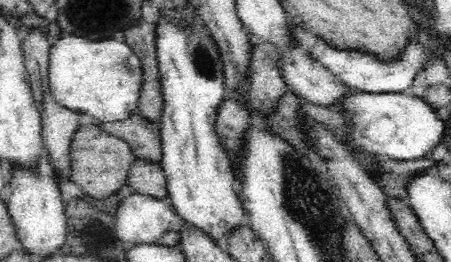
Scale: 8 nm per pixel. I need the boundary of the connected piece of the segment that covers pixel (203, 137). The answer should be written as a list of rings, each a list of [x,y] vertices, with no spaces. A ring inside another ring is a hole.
[[[159,18],[156,24],[159,32],[158,65],[164,101],[163,115],[159,122],[162,140],[162,159],[159,163],[166,174],[169,199],[182,220],[202,228],[215,242],[224,245],[227,232],[231,232],[231,228],[235,228],[243,220],[244,198],[240,195],[240,183],[235,178],[230,155],[222,145],[216,124],[219,108],[226,99],[219,46],[210,38],[203,22],[191,32],[180,31],[179,27],[172,27],[163,18]]]

